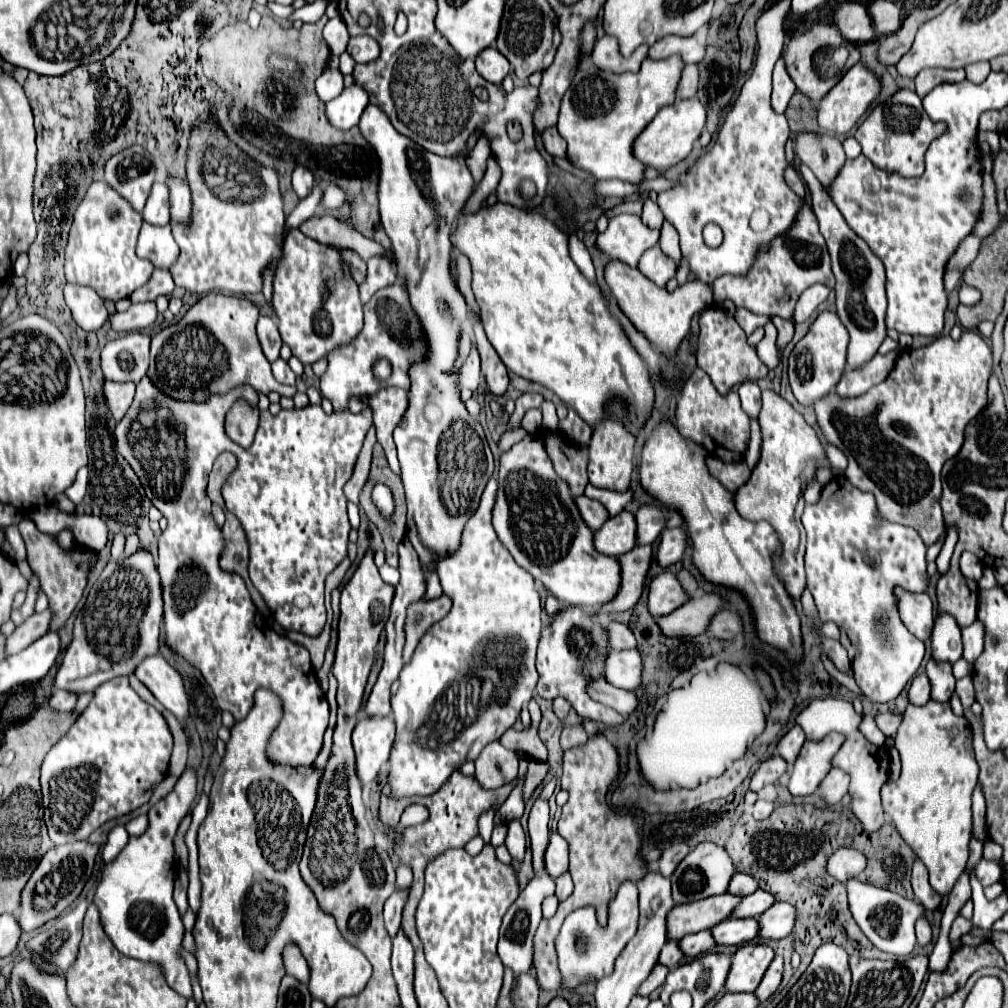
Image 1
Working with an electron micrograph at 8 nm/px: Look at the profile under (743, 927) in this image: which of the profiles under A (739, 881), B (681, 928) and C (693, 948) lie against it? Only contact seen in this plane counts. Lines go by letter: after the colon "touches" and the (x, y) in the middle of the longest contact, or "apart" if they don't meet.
A: apart
B: touches (719, 923)
C: touches (712, 937)

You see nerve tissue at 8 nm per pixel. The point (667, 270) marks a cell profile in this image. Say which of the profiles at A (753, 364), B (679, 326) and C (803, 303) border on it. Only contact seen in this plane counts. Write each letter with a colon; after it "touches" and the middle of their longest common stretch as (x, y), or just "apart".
A: apart
B: touches (648, 278)
C: apart

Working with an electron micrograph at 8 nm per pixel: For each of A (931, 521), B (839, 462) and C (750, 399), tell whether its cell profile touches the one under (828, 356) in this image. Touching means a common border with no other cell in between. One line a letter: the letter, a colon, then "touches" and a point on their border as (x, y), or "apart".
A: touches (823, 397)
B: apart
C: apart

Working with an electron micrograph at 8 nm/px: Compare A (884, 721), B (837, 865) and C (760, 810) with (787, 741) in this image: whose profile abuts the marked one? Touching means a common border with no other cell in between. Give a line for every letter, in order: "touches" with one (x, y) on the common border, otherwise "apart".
A: apart
B: apart
C: apart

